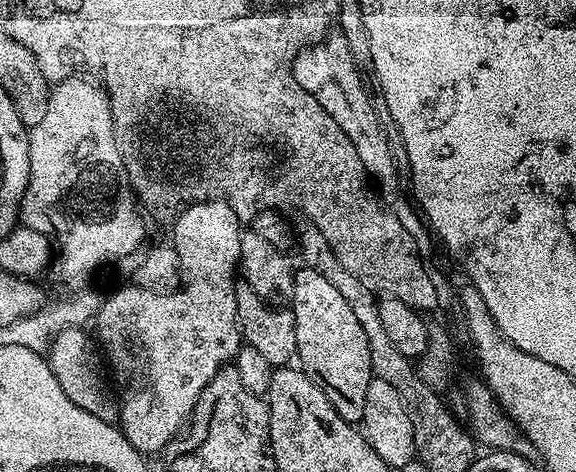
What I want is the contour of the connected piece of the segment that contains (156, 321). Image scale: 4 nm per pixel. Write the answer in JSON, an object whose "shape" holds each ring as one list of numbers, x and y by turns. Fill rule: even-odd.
{"shape":[[191,203,174,218,172,228,180,287,173,293,153,293,127,283,107,301,105,298,96,310,96,341,108,362,112,377,114,372,116,385,118,380,120,428,128,443,144,455,158,453,161,449,163,452,187,428,204,387,208,387,213,377,233,362,244,344,236,311,236,274,240,269,243,222,225,203]]}

